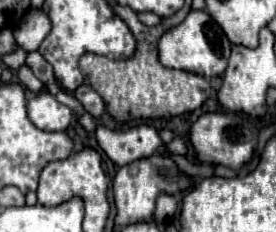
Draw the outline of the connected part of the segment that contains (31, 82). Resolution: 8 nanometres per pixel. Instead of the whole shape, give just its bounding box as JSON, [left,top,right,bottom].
[18,64,44,92]

